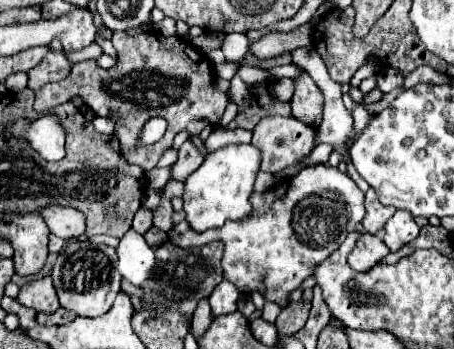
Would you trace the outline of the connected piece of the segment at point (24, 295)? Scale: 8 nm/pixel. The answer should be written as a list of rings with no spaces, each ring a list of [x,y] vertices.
[[[49,276],[25,284],[19,292],[19,302],[23,302],[25,306],[29,306],[37,312],[47,312],[47,314],[55,312],[61,306],[55,286]]]

